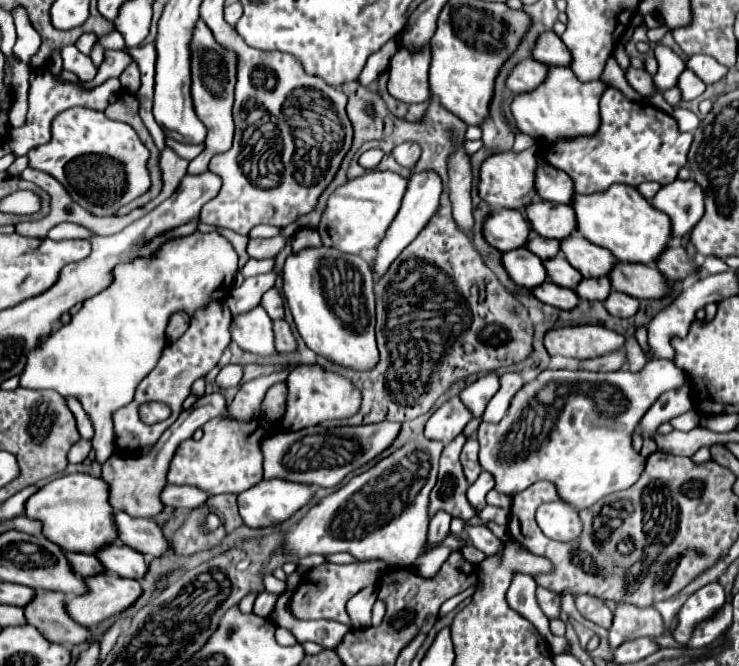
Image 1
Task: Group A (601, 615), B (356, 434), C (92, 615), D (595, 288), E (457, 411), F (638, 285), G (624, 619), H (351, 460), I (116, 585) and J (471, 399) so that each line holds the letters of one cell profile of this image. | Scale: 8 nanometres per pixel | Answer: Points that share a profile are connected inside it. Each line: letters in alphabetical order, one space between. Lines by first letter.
A
B H
C I
D
E
F
G
J

